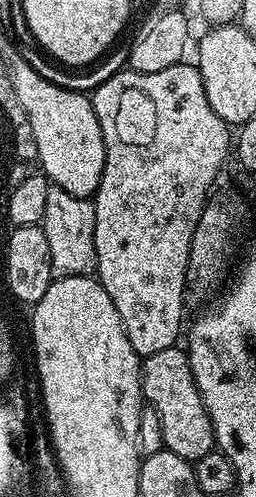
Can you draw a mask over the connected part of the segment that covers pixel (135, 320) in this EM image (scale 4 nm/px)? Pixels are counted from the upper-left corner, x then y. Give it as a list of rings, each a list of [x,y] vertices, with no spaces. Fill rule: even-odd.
[[[181,61],[170,65],[170,69],[158,69],[158,73],[123,70],[90,95],[106,145],[106,165],[94,196],[95,274],[106,293],[110,293],[114,309],[118,309],[130,345],[143,357],[175,347],[179,340],[176,338],[181,338],[194,229],[209,201],[208,190],[215,185],[224,162],[230,159],[234,135],[206,99],[199,66]]]

